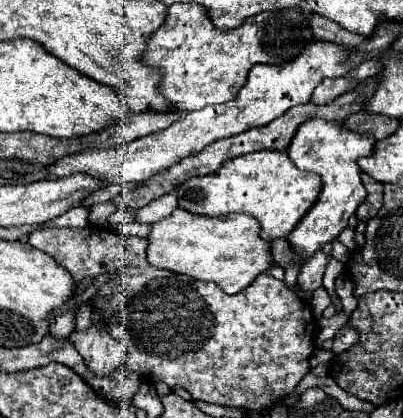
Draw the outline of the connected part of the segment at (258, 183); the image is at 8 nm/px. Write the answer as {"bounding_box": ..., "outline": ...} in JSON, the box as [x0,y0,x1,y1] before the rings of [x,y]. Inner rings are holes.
{"bounding_box":[178,151,320,241],"outline":[[[258,151],[228,159],[218,171],[204,177],[188,179],[178,187],[178,207],[196,215],[226,215],[246,213],[252,215],[262,227],[262,239],[272,241],[286,237],[304,213],[314,205],[320,191],[320,179],[294,167],[284,151]]]}

